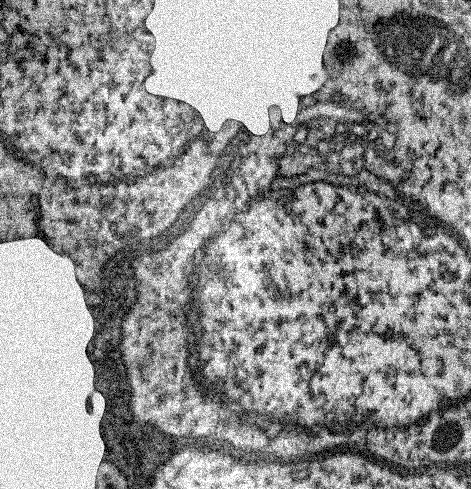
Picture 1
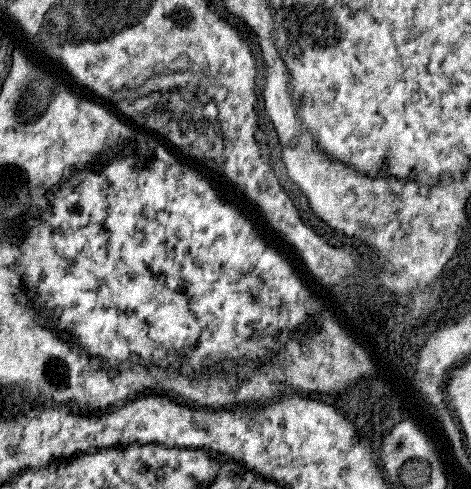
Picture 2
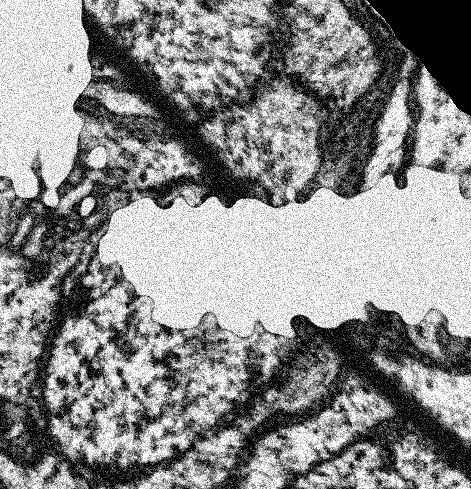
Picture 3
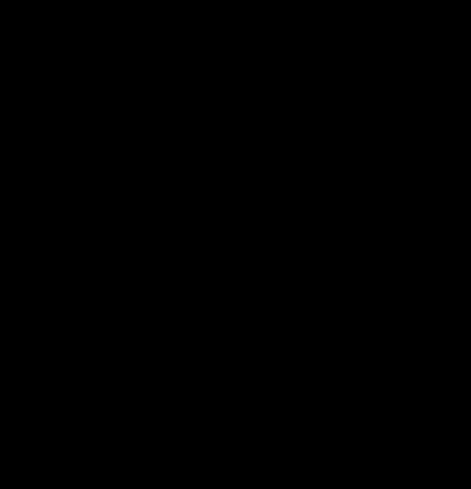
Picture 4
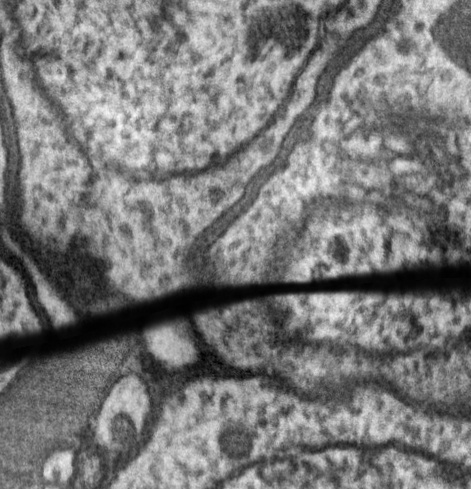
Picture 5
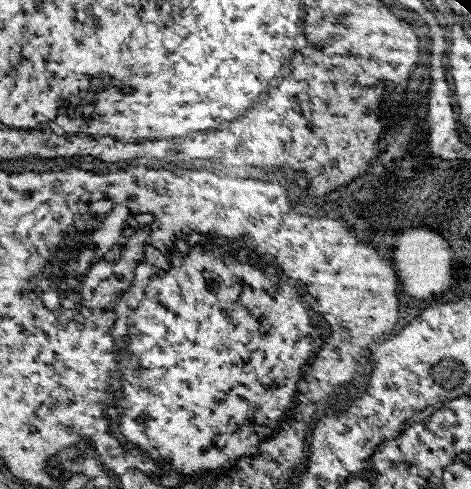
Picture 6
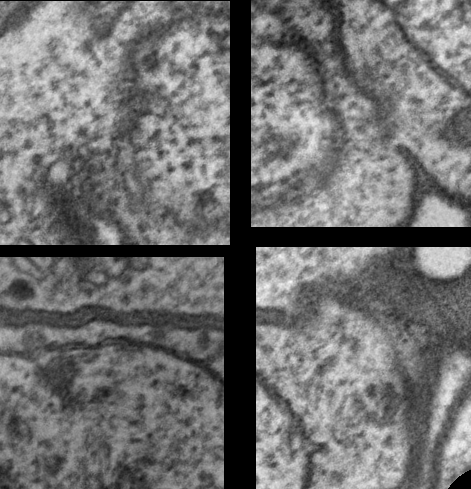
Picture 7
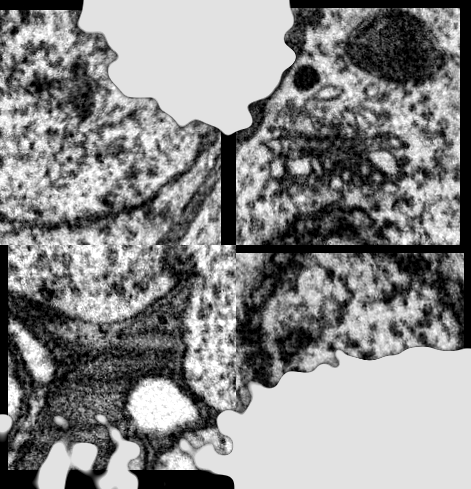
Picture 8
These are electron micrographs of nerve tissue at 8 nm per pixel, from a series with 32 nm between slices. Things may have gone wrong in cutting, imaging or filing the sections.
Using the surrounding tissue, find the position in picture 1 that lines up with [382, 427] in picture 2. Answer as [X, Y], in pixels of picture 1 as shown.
[127, 469]

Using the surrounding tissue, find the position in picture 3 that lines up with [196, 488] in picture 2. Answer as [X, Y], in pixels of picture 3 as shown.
[384, 473]

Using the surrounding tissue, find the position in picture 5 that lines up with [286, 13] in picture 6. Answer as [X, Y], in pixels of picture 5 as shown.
[85, 135]

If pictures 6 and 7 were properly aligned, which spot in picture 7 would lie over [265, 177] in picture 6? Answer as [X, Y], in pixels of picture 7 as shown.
[278, 315]

